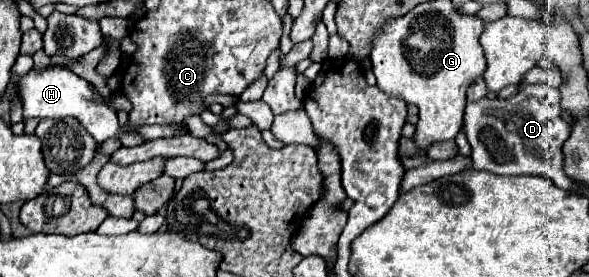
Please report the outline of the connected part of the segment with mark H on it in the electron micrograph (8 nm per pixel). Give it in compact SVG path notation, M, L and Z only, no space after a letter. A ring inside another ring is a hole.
M55 66L43 72L29 70L25 76L19 78L19 96L23 102L23 116L25 118L67 118L73 116L85 126L85 130L93 136L97 146L101 146L107 138L113 138L121 132L121 126L117 122L115 110L97 100L95 92L89 88L89 84L75 76L71 70Z

